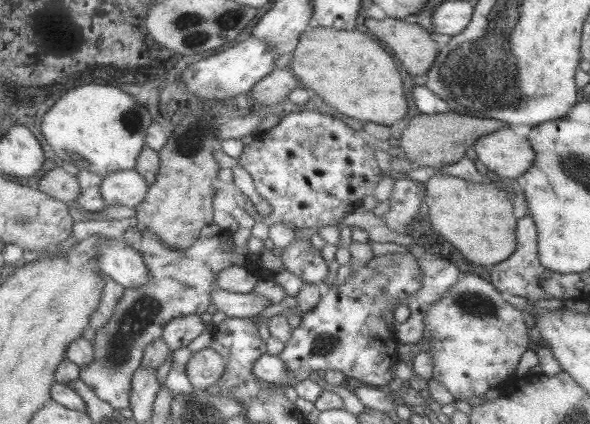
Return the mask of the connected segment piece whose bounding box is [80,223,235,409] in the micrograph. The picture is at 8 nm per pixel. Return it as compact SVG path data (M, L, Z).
M215 223L206 226L197 242L187 250L171 250L156 232L145 230L140 253L150 270L149 280L137 288L126 288L113 311L113 318L96 330L91 341L95 360L82 367L83 380L104 402L115 408L132 406L133 378L142 368L148 347L161 339L164 327L180 317L207 313L212 306L212 290L216 289L216 274L233 266L234 251L225 251L223 242L232 232Z

